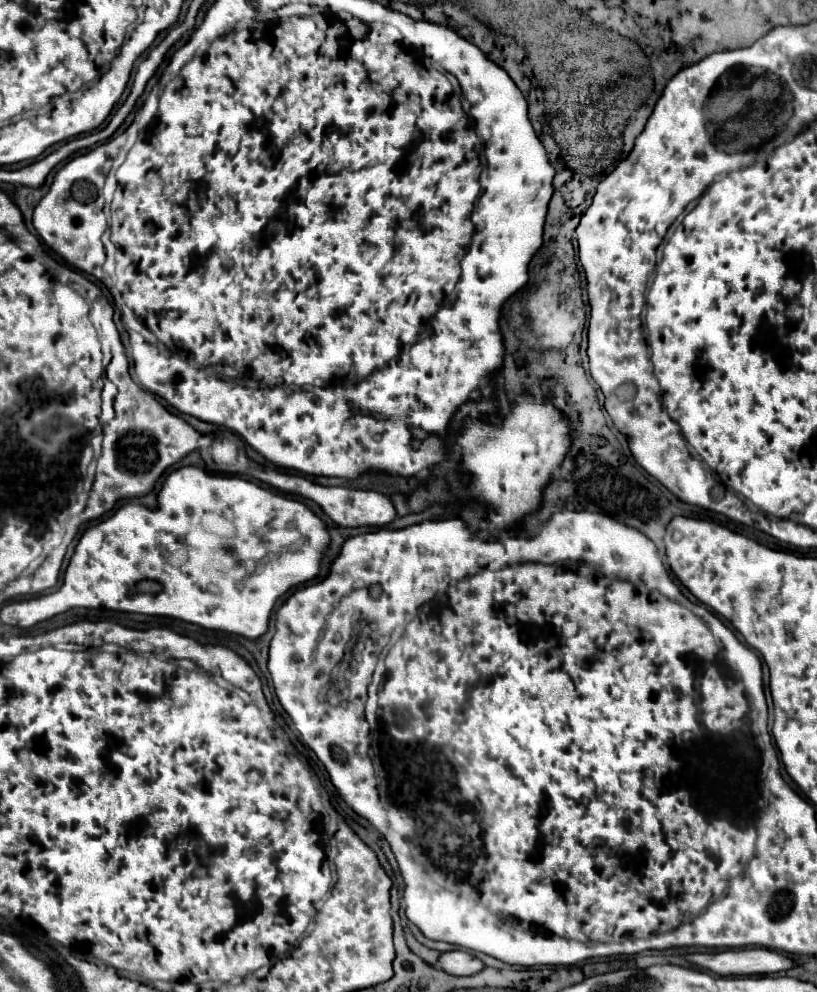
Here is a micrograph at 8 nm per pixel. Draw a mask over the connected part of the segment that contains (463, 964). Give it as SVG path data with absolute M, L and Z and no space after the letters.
M453 950L453 952L439 954L437 966L453 976L471 976L483 970L483 962L465 950Z

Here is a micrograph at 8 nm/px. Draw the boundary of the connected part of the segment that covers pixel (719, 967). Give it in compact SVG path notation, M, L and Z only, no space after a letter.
M745 948L745 950L723 950L723 952L697 952L685 954L687 962L711 970L719 976L753 976L753 974L775 974L789 970L793 962L775 950L767 948Z

